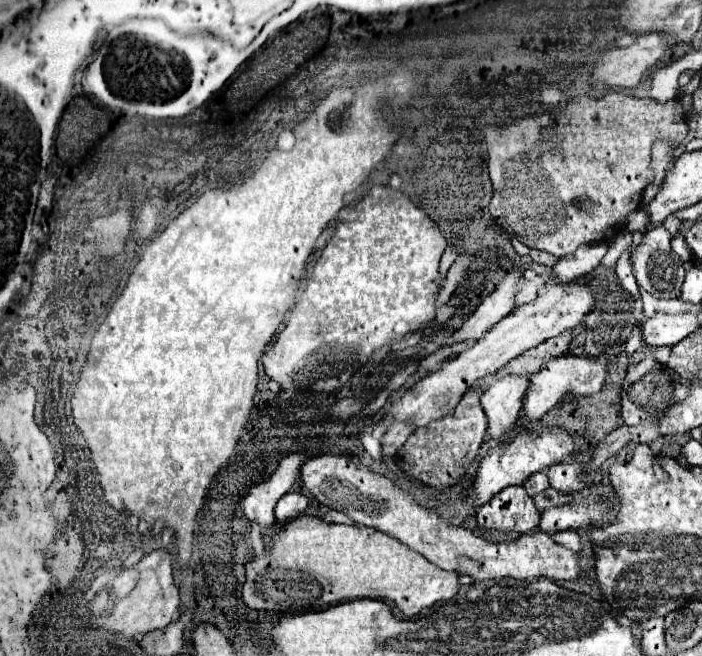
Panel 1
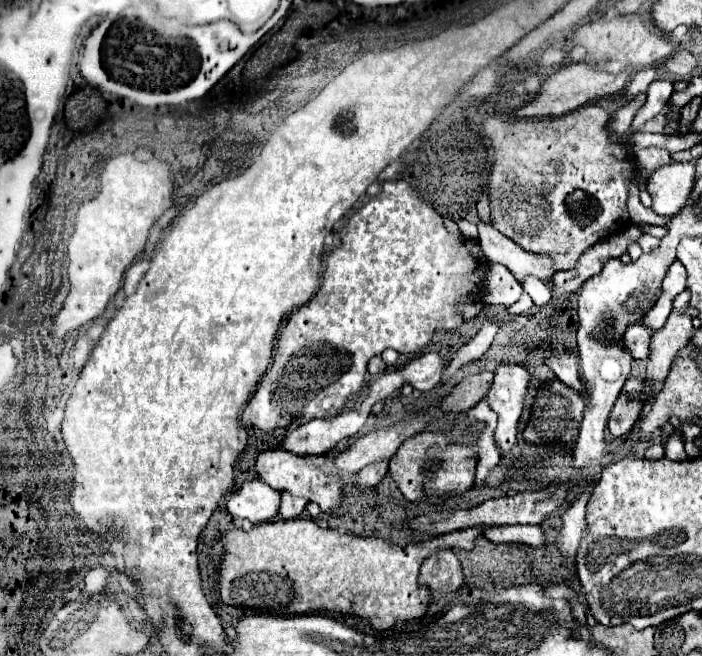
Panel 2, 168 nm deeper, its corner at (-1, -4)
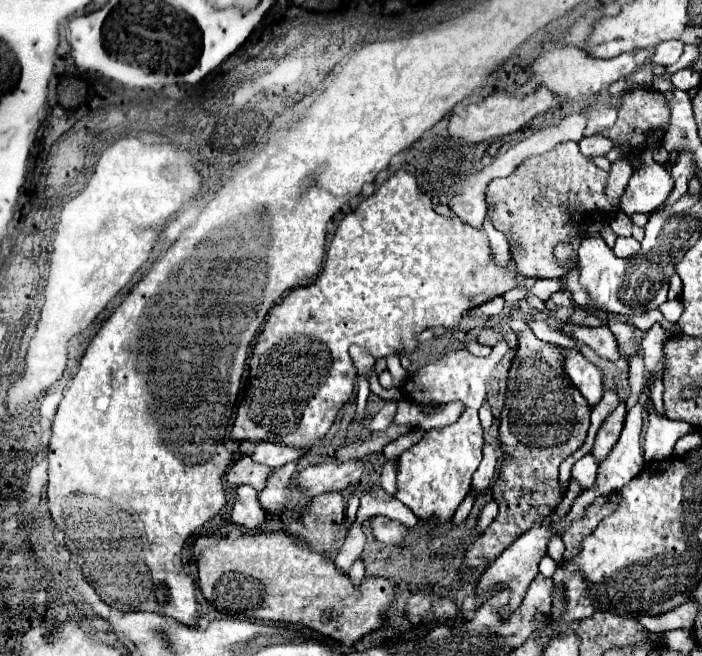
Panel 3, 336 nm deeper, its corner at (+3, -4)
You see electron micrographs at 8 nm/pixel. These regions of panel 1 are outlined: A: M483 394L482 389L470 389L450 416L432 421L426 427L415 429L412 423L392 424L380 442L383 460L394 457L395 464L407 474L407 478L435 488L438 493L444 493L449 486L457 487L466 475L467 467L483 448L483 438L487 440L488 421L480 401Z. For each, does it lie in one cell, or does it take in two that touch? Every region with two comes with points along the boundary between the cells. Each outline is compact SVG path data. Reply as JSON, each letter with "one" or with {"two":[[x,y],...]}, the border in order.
{"A":{"two":[[415,429],[398,448],[394,456]]}}

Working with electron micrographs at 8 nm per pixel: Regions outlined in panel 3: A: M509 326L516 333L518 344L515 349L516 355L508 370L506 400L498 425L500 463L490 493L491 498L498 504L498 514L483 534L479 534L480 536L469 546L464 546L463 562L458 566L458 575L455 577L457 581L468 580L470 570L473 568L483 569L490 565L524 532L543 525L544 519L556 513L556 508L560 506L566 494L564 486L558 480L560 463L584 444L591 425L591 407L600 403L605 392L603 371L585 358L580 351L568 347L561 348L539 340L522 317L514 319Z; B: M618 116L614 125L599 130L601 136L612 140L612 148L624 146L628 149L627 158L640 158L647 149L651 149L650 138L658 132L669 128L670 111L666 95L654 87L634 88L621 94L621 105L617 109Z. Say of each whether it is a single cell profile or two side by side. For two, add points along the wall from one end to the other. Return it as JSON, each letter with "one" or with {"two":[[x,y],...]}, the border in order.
{"A":{"two":[[561,348],[564,354],[563,370],[591,406]]},"B":"one"}

